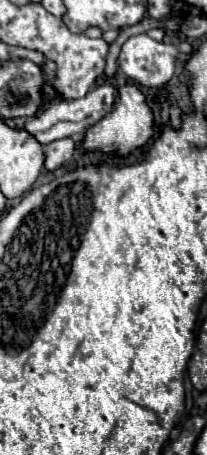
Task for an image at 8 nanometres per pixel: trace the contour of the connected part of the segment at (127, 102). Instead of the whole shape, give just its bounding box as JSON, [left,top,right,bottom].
[83,85,153,155]

